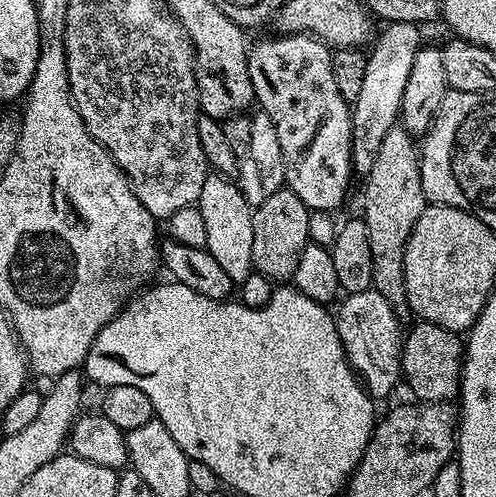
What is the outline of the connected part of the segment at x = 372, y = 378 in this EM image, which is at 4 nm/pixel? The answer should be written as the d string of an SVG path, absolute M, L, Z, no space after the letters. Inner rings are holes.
M373 289L346 295L341 303L342 308L336 311L336 322L350 368L371 396L388 394L402 379L404 331L403 328L398 328L399 315L392 309L392 305L388 305L388 301L384 301L379 291Z

